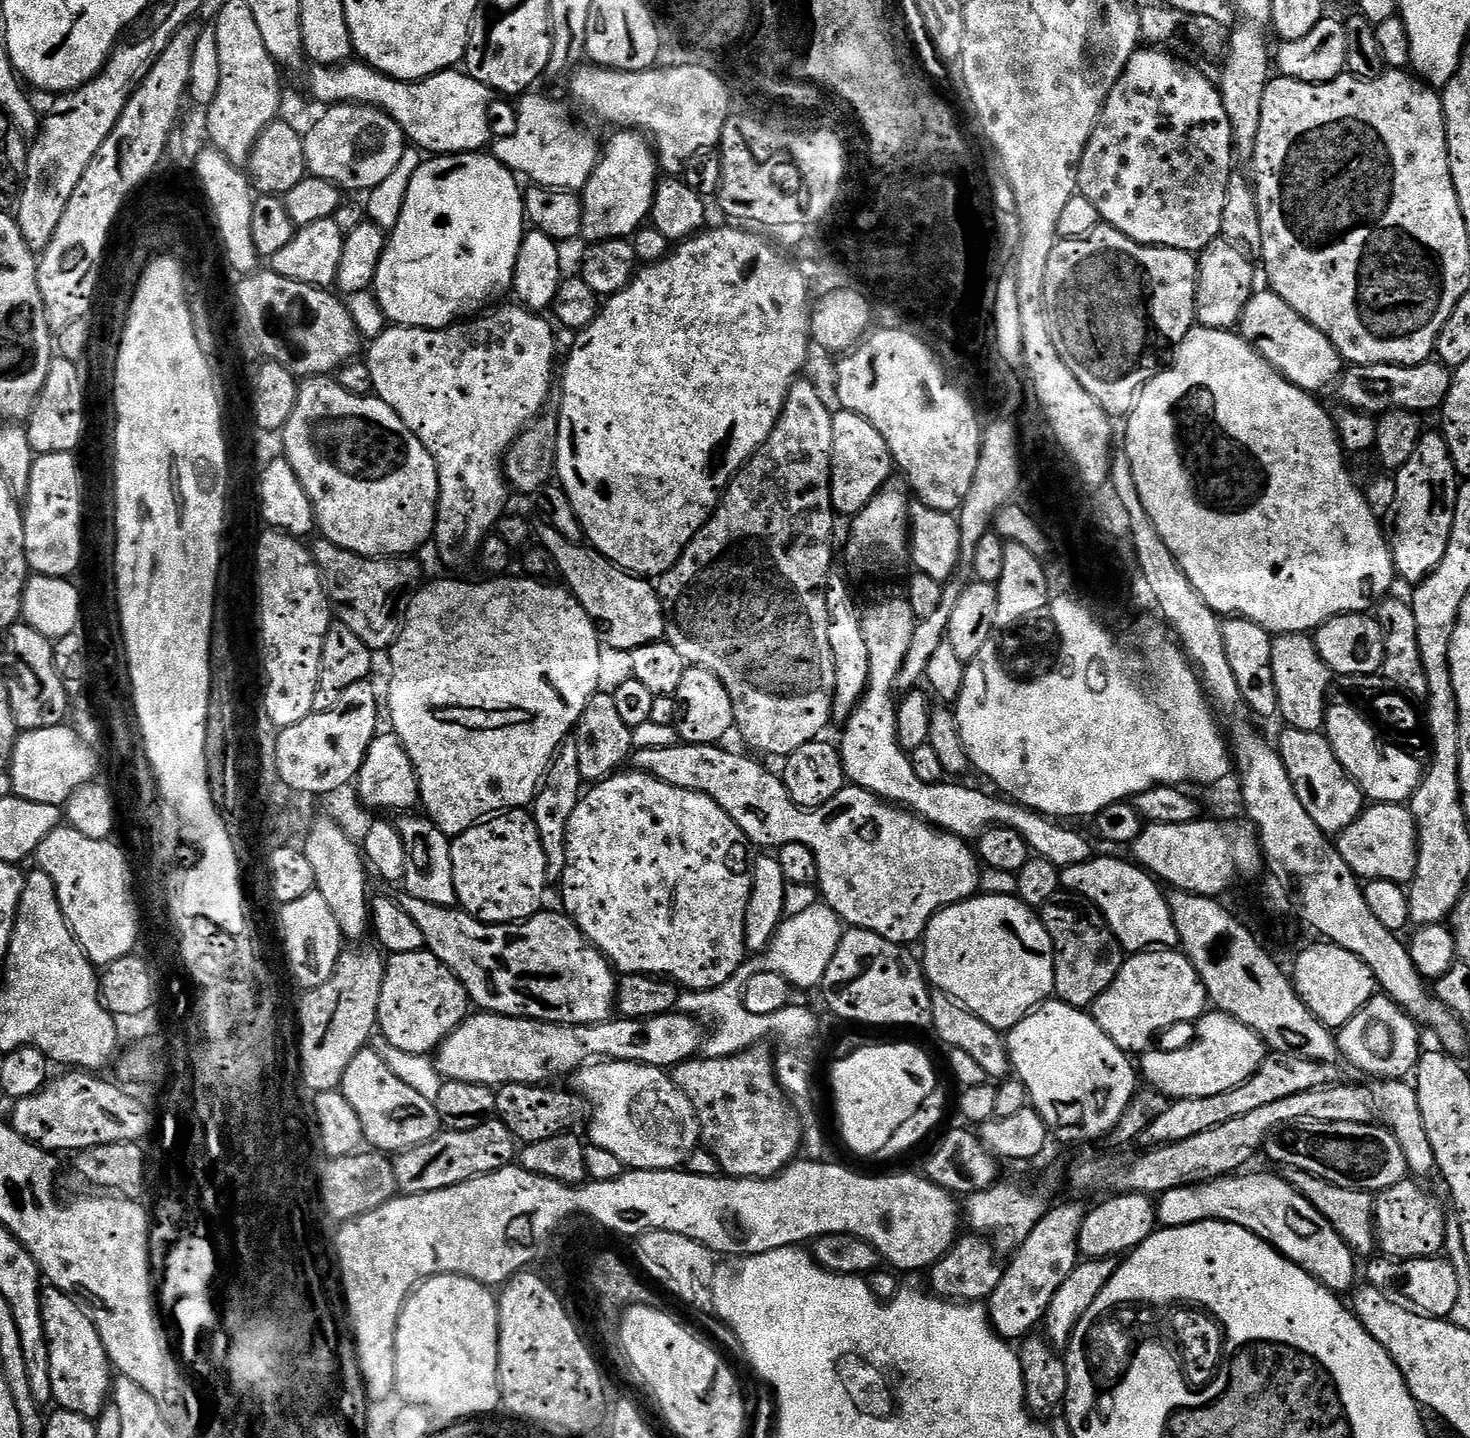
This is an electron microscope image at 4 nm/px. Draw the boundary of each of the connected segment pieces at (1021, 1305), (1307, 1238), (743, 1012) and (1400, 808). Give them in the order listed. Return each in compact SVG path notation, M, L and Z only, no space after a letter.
M1060 1204L1049 1207L1048 1213L1030 1230L1030 1238L1016 1249L1012 1260L1006 1264L1002 1282L998 1290L986 1301L988 1318L992 1329L1000 1339L1009 1342L1020 1342L1033 1331L1032 1328L1043 1321L1048 1313L1058 1286L1076 1269L1080 1255L1080 1227L1086 1215L1086 1208L1080 1204Z
M1252 1171L1161 1192L1155 1201L1157 1225L1160 1228L1177 1228L1203 1220L1226 1220L1261 1236L1287 1260L1302 1266L1302 1270L1309 1272L1318 1283L1325 1284L1331 1292L1347 1293L1357 1283L1358 1260L1346 1242L1338 1238L1338 1230L1334 1230L1334 1226L1330 1226L1330 1222L1326 1222L1326 1218L1322 1218L1322 1214L1318 1214L1318 1210L1314 1210L1308 1199L1283 1175L1271 1176L1268 1172Z
M823 902L810 906L802 913L781 921L779 930L772 936L771 942L762 953L755 953L747 957L742 964L722 984L709 991L683 991L676 1003L677 1011L697 1018L712 1018L718 1024L705 1039L702 1049L706 1058L728 1057L745 1052L747 1048L759 1045L767 1036L766 1026L758 1026L758 1014L753 1014L745 1008L744 988L755 974L768 972L782 974L795 989L808 990L823 983L826 970L837 953L838 942L844 933L844 924L834 909Z
M1373 803L1365 807L1359 818L1335 837L1334 843L1346 866L1361 881L1389 880L1404 886L1416 872L1416 823L1411 807L1403 804Z

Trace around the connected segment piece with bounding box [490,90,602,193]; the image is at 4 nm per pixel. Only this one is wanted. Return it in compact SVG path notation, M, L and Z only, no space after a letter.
M529 90L519 97L516 108L516 132L491 145L491 155L511 172L529 176L541 188L561 188L579 193L588 185L602 155L601 145L588 132L580 132L568 108L556 100L547 100L540 90Z

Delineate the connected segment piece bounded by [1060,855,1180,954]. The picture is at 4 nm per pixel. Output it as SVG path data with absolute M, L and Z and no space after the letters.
M1099 856L1063 869L1060 874L1061 885L1069 892L1084 896L1096 906L1125 953L1175 949L1180 944L1180 935L1174 926L1167 895L1163 891L1160 893L1161 885L1135 863L1127 864L1112 856Z

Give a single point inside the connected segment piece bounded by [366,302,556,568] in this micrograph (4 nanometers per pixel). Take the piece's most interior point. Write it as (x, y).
(467, 391)

